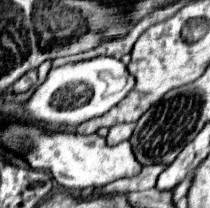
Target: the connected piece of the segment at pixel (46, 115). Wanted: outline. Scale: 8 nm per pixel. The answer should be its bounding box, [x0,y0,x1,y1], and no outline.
[26,56,136,128]

